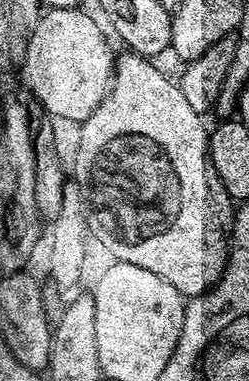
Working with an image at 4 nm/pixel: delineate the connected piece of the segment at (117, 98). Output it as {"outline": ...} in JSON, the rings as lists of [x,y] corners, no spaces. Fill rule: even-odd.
{"outline":[[[126,52],[127,54],[120,53],[117,58],[116,72],[115,72],[115,82],[111,85],[111,93],[108,94],[106,100],[104,100],[99,107],[97,112],[93,112],[93,116],[89,116],[81,123],[78,127],[79,130],[79,158],[83,161],[83,174],[87,177],[87,182],[85,181],[85,190],[89,195],[89,201],[91,204],[91,209],[93,211],[93,217],[97,223],[98,229],[102,231],[104,235],[108,234],[117,245],[123,246],[125,253],[125,261],[129,264],[137,264],[137,268],[149,268],[149,272],[157,272],[157,276],[161,276],[165,280],[169,280],[173,284],[173,288],[177,288],[177,292],[181,292],[184,299],[190,300],[195,298],[199,294],[204,294],[205,291],[211,289],[212,286],[218,282],[219,278],[223,275],[223,270],[227,267],[227,262],[229,259],[229,235],[233,230],[233,199],[229,196],[229,192],[225,188],[225,184],[221,180],[221,176],[217,176],[217,168],[213,164],[211,159],[211,135],[209,133],[209,126],[203,123],[204,115],[193,108],[193,104],[189,104],[189,100],[185,100],[185,92],[179,87],[178,81],[174,77],[170,78],[163,70],[158,70],[154,65],[156,64],[152,59],[145,58],[141,54],[136,54],[134,52]]]}

